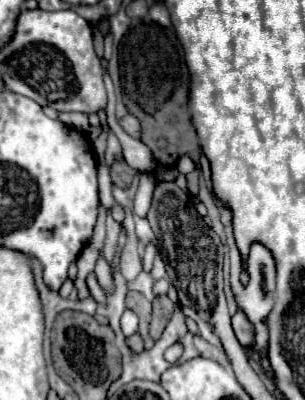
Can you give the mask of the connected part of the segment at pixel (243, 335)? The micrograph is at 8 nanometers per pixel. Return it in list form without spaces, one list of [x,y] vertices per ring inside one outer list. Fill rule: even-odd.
[[[237,310],[237,314],[231,318],[231,324],[233,324],[235,336],[241,342],[241,346],[247,346],[249,352],[253,354],[253,326],[247,320],[247,316],[241,310]]]

